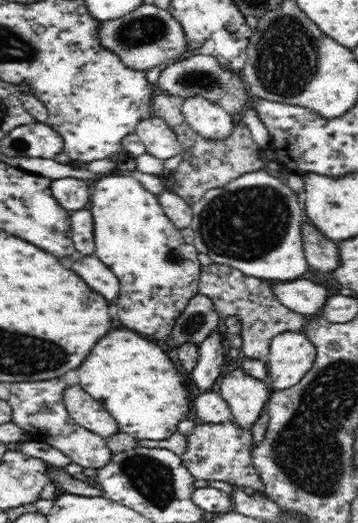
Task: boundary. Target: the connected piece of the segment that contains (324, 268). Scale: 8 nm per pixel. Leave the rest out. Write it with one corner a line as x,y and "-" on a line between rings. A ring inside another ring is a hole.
310,222
302,224
304,255
311,270
331,274
340,265
338,244
331,241

